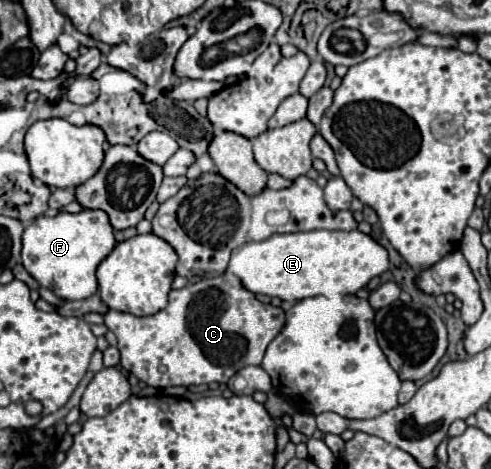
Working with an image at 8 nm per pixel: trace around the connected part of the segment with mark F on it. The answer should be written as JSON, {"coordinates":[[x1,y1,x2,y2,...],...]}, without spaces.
{"coordinates":[[81,210,77,214,69,212,59,212,57,216,39,216,33,220,25,232,23,232,23,266,25,270,43,286,55,292,63,300,83,300,89,298,97,292,97,278,95,270,101,264,103,258,113,250,115,246,115,236,113,236,113,226,109,222,109,216,103,210]]}

